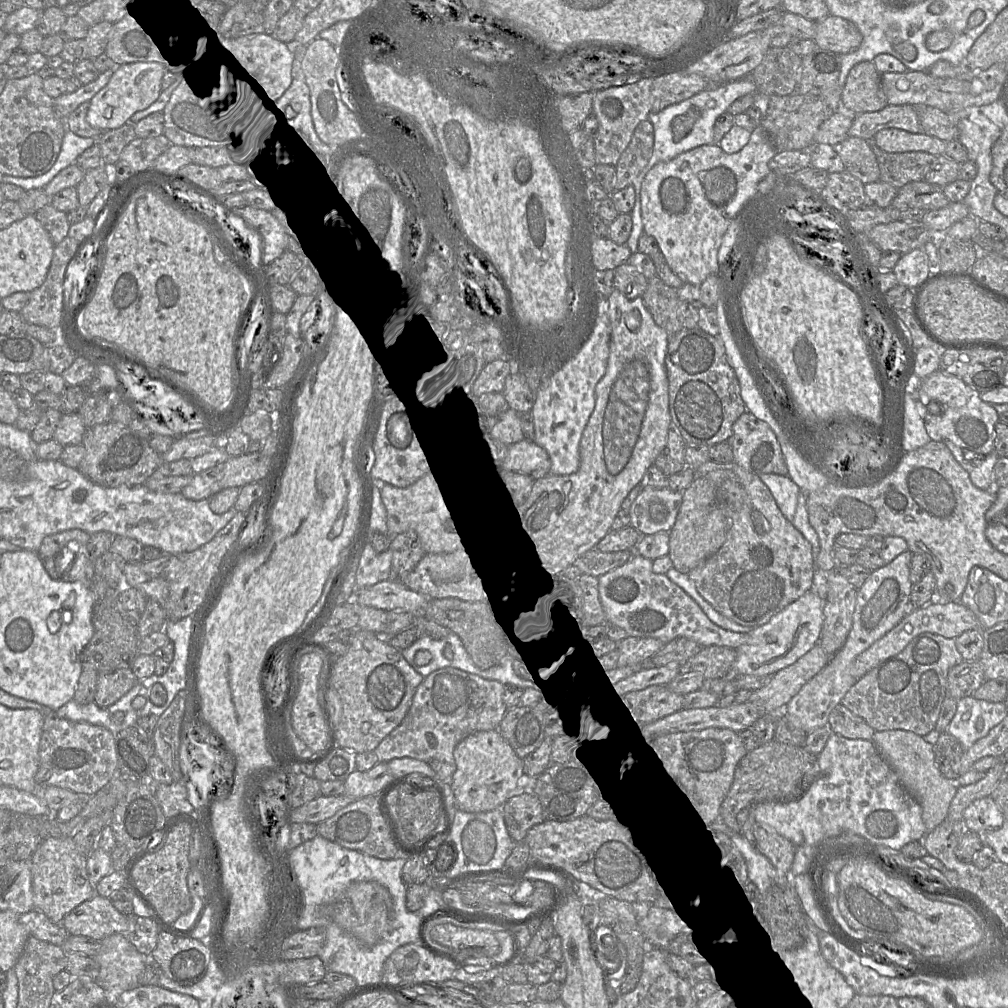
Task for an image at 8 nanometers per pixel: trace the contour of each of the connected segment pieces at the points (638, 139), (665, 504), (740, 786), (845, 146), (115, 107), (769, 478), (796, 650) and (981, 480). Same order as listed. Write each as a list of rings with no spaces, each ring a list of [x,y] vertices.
[[[649,120],[640,122],[615,166],[614,191],[633,184],[634,179],[646,167],[653,152],[653,144],[652,123]]]
[[[645,487],[632,503],[630,526],[642,535],[670,532],[682,503],[683,492]]]
[[[775,739],[759,745],[747,752],[736,767],[733,783],[722,803],[722,822],[734,833],[753,842],[753,828],[756,823],[754,808],[761,802],[790,802],[798,799],[819,776],[820,767],[817,755],[811,754],[803,746],[778,742]]]
[[[849,136],[833,148],[840,156],[846,172],[864,184],[879,180],[880,170],[870,141]]]
[[[159,61],[135,62],[117,65],[107,85],[89,102],[86,120],[100,130],[116,129],[130,121],[131,116],[148,108],[162,92],[162,63]]]
[[[757,474],[769,488],[778,508],[787,520],[792,522],[800,494],[800,488],[788,475]]]
[[[807,591],[774,615],[767,623],[748,632],[748,640],[736,650],[733,672],[761,677],[771,677],[779,670],[793,664],[819,643],[824,623],[825,599]]]
[[[937,370],[922,379],[921,402],[926,408],[924,424],[931,440],[944,443],[956,461],[967,471],[970,480],[977,488],[996,495],[998,489],[994,480],[994,465],[999,458],[995,447],[995,424],[999,421],[999,414],[989,403],[980,398],[980,393],[964,383],[960,378]]]

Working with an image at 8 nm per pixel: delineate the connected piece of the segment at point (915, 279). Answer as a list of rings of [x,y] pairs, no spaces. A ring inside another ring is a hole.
[[[921,247],[902,254],[893,271],[898,285],[912,289],[929,276],[932,267],[927,253]]]

